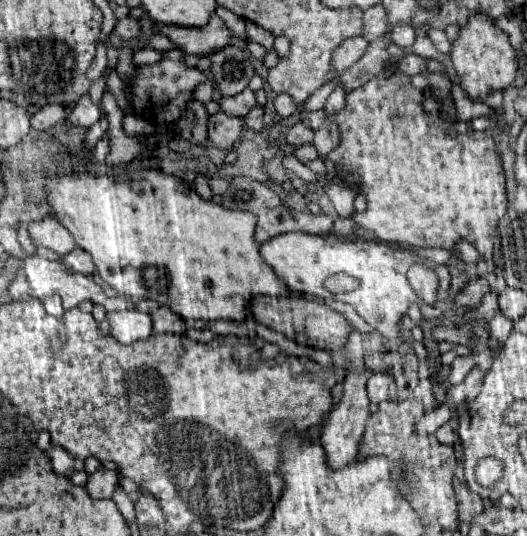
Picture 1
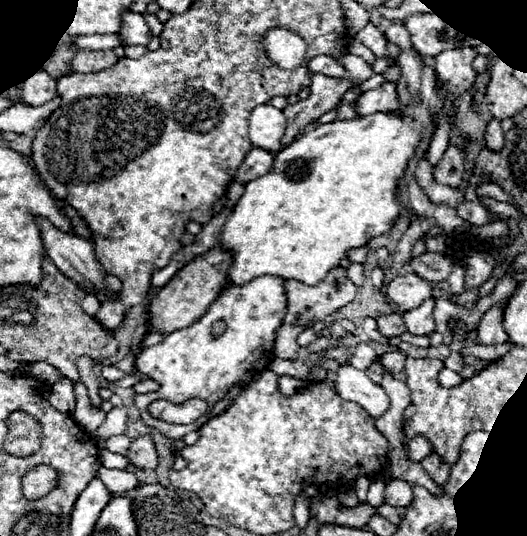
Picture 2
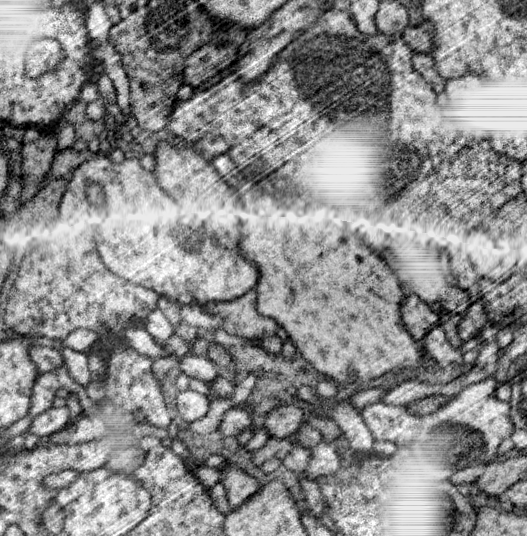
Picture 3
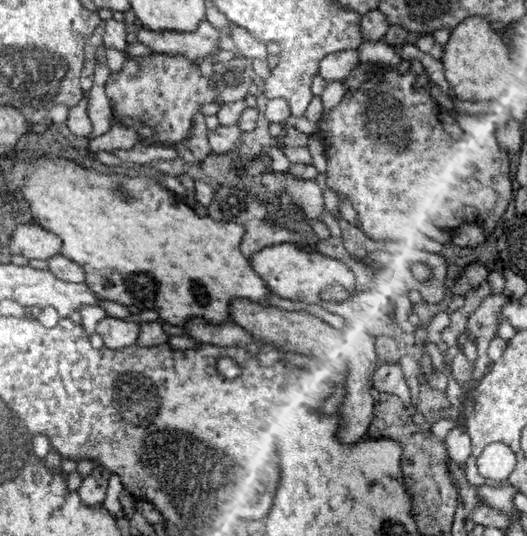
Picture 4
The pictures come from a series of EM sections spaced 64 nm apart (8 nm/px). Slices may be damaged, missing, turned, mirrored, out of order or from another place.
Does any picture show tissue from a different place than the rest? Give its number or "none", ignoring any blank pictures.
none

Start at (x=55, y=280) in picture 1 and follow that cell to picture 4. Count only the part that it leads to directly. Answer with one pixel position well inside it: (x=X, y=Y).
(x=29, y=288)

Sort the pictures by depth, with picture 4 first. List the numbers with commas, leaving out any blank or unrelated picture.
4, 1, 2, 3

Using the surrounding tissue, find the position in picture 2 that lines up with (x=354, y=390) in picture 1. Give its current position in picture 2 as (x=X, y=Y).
(x=114, y=296)

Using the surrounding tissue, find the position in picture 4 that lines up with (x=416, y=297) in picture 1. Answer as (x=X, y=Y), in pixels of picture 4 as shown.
(x=421, y=287)

